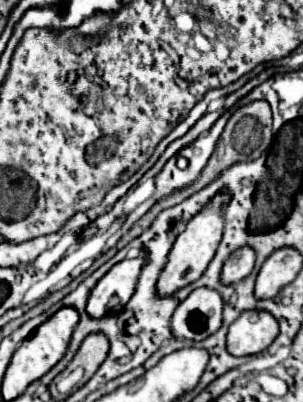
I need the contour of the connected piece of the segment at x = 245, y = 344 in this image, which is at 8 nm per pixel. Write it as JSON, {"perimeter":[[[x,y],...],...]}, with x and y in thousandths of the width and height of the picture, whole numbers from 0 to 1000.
{"perimeter":[[[815,771],[749,826],[749,876],[769,886],[828,886],[881,871],[921,831],[921,806],[888,776]]]}

